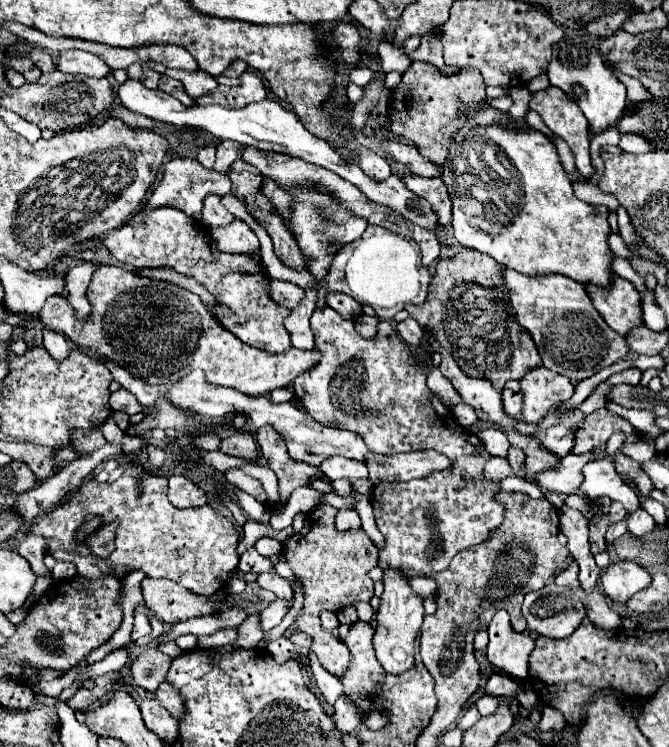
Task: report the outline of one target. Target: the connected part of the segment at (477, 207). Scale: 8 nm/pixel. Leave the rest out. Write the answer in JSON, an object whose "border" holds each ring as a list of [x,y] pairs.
{"border":[[[528,126],[528,132],[508,132],[508,128],[462,128],[452,140],[448,160],[442,164],[442,178],[452,200],[454,238],[482,254],[492,256],[498,264],[518,272],[564,274],[576,282],[610,286],[612,258],[608,248],[608,210],[590,206],[574,196],[572,184],[558,160],[556,146],[550,138]]]}

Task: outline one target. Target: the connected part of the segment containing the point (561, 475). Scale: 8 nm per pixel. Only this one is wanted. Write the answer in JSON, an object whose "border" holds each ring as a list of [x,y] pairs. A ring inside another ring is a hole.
{"border":[[[568,454],[560,460],[558,468],[548,468],[544,472],[538,472],[534,476],[536,484],[544,494],[548,492],[558,492],[558,494],[574,494],[576,488],[580,488],[584,476],[582,476],[582,466],[590,462],[594,456],[590,454]]]}

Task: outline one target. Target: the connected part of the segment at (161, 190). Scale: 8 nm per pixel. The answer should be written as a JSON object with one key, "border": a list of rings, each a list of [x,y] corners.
{"border":[[[174,158],[174,160],[170,160],[164,166],[164,176],[162,176],[160,184],[156,186],[154,194],[148,198],[144,210],[160,208],[160,206],[174,206],[174,208],[186,212],[190,218],[200,220],[202,202],[210,194],[216,194],[216,196],[230,194],[230,178],[226,174],[216,172],[214,168],[212,170],[204,168],[198,160],[192,160],[192,158]]]}

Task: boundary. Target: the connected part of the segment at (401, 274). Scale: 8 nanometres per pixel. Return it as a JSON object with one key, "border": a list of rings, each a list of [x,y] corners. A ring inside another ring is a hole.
{"border":[[[368,226],[356,242],[344,246],[334,258],[328,282],[318,296],[318,308],[324,306],[326,292],[336,290],[352,296],[360,304],[370,304],[380,320],[390,320],[406,304],[422,304],[428,296],[430,282],[432,274],[420,264],[420,246],[414,240],[384,230],[382,226]]]}

